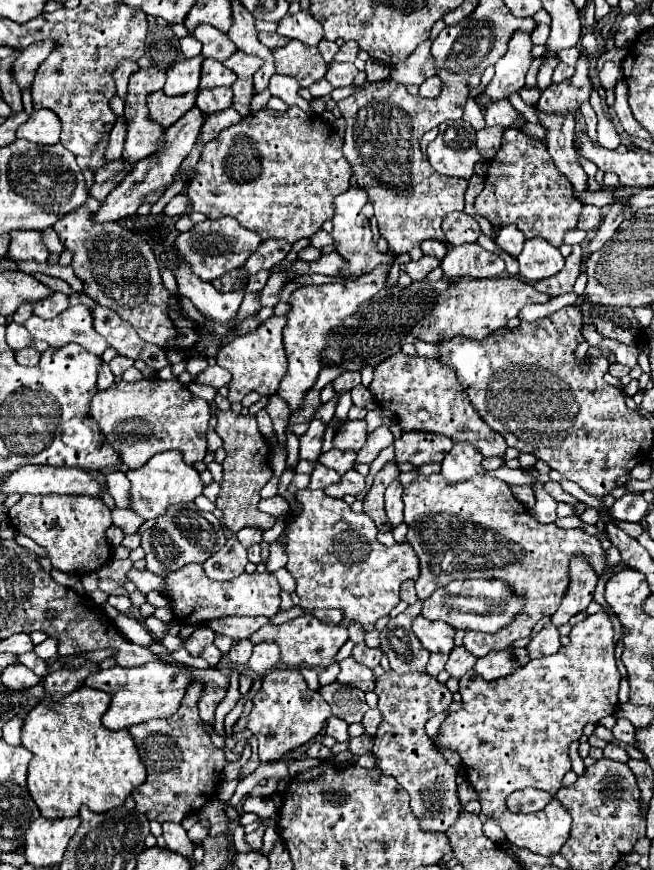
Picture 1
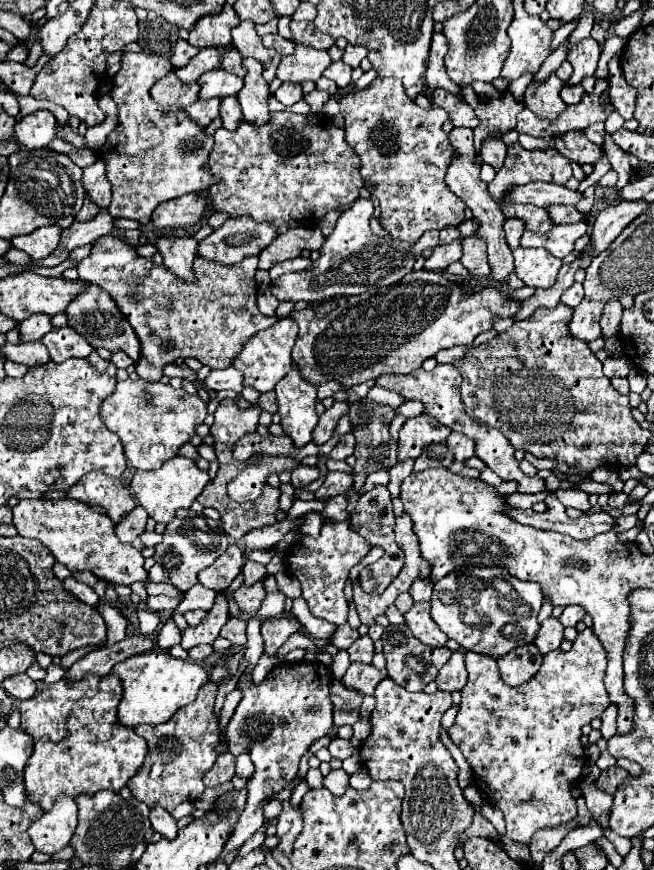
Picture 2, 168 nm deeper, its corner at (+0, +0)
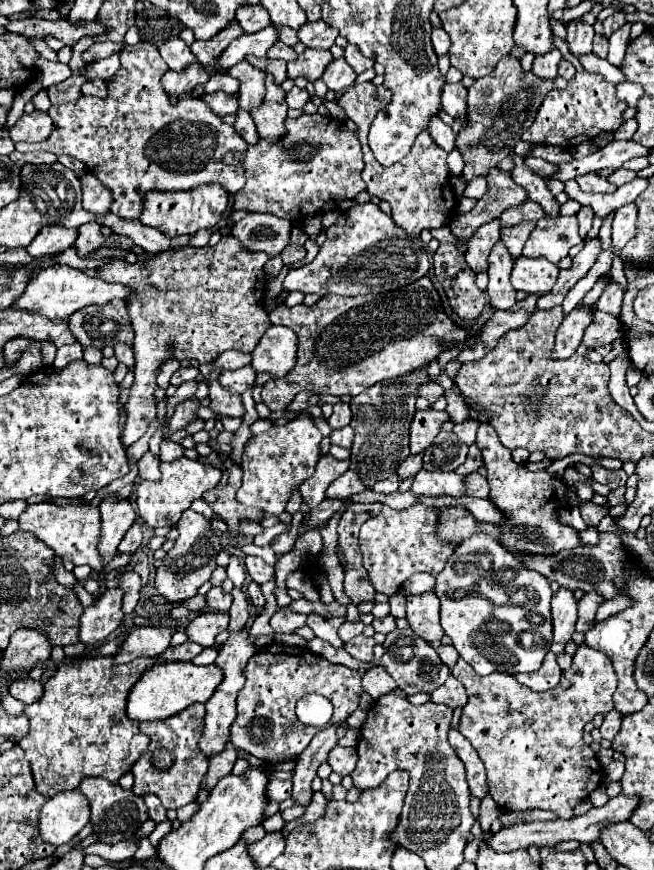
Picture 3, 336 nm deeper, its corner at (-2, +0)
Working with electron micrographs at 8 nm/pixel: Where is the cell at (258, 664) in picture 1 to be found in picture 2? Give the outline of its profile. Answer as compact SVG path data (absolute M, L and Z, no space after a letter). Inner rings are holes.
M276 616L262 622L264 638L264 656L276 656L276 650L286 642L286 638L300 630L300 624L294 618Z

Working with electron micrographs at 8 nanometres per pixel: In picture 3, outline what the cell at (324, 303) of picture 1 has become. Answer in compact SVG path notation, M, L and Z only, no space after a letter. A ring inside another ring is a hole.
M308 412L298 414L290 424L284 426L272 426L264 436L252 436L242 454L242 486L236 492L236 500L244 506L254 506L262 512L280 516L286 510L286 502L292 496L294 488L300 488L304 480L308 480L314 470L316 462L320 460L320 440L322 434L312 424L312 418Z

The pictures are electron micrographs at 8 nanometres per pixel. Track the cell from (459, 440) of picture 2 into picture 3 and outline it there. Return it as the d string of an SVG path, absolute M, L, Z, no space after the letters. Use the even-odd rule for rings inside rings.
M470 418L470 420L462 422L462 424L454 424L454 434L456 434L462 442L472 444L472 442L476 440L476 430L478 430L478 426L480 426L480 422L478 422L476 418Z

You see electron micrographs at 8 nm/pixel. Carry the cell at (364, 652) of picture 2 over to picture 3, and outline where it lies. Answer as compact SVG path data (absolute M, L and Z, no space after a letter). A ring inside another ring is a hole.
M356 636L356 638L352 638L350 642L346 642L344 644L344 648L346 648L346 652L352 656L352 658L356 658L356 660L362 660L362 662L372 662L372 658L374 658L374 638L368 638L368 636Z

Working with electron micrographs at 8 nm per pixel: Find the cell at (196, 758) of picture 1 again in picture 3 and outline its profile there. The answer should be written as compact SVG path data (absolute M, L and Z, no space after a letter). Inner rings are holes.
M192 704L192 706L188 706L188 710L182 710L180 714L166 718L164 722L142 722L140 732L150 738L150 744L148 744L146 754L142 754L138 758L138 762L132 766L134 794L144 796L144 794L152 792L162 800L166 810L170 810L170 808L178 810L190 802L196 802L196 796L200 790L200 780L204 778L204 774L208 770L208 758L198 748L198 740L202 736L202 730L204 730L204 704ZM156 748L172 750L174 766L170 770L160 772L160 770L154 770L154 766L150 764L152 752Z

